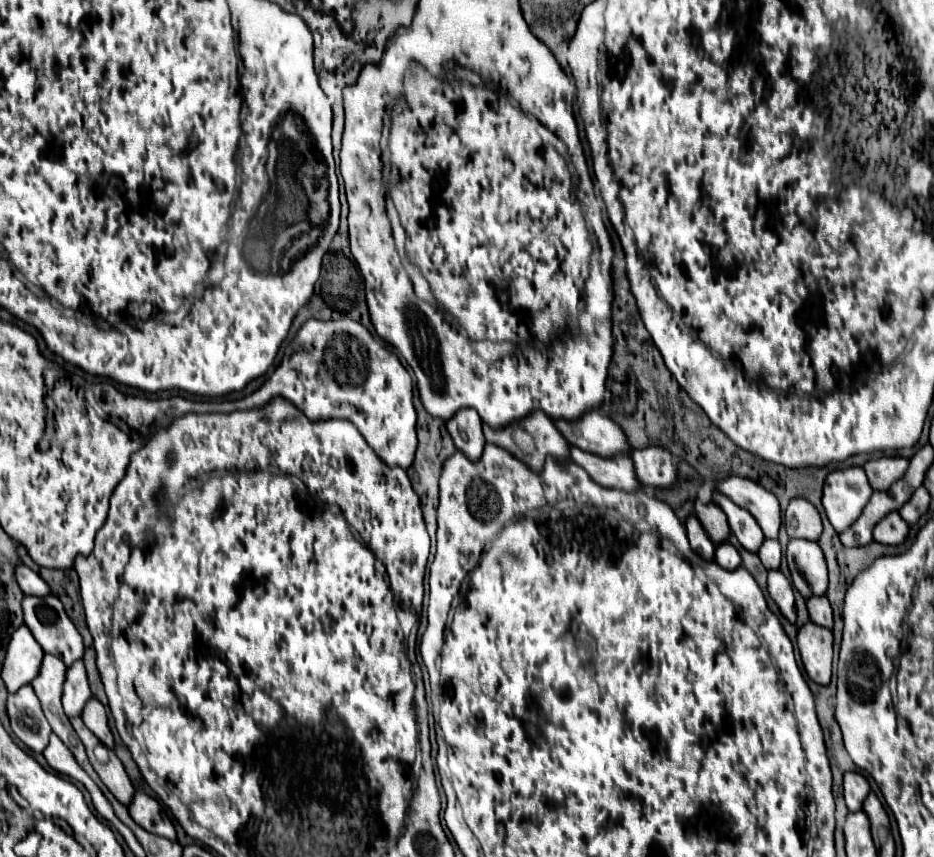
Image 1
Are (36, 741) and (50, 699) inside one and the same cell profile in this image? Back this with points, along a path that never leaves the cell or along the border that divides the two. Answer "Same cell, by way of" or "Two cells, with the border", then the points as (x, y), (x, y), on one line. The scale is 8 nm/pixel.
Two cells, with the border (31, 684), (34, 687), (35, 693), (39, 696), (43, 713), (53, 730), (53, 734)

